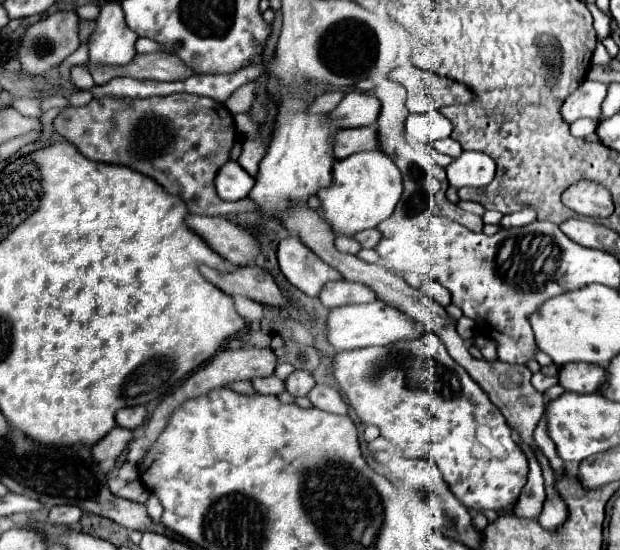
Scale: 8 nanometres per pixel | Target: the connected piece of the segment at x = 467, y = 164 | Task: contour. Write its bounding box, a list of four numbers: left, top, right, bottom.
[446,152,496,188]

